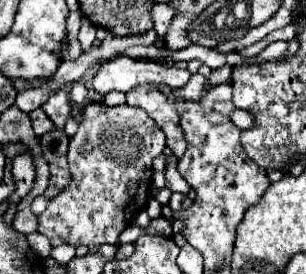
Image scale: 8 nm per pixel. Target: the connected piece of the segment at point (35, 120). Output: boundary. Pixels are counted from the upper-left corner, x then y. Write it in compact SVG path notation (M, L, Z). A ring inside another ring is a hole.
M35 109L33 113L29 113L29 119L31 119L31 125L33 125L33 131L37 137L41 137L43 133L51 131L53 129L53 123L49 121L49 117L41 111L41 109Z

